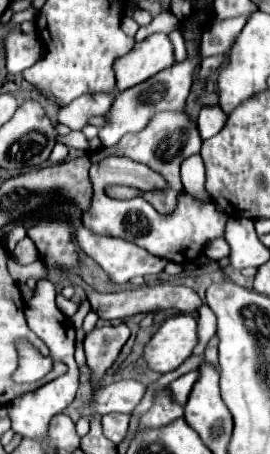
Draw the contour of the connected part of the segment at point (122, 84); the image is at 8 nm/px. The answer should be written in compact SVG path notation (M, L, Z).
M154 33L114 63L116 87L120 91L130 89L170 65L174 65L174 47L166 33Z

